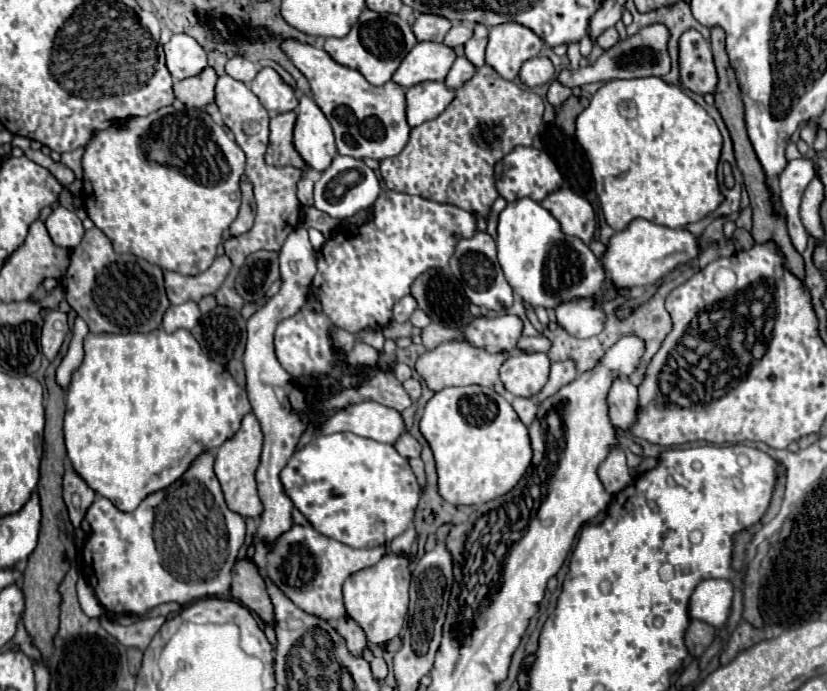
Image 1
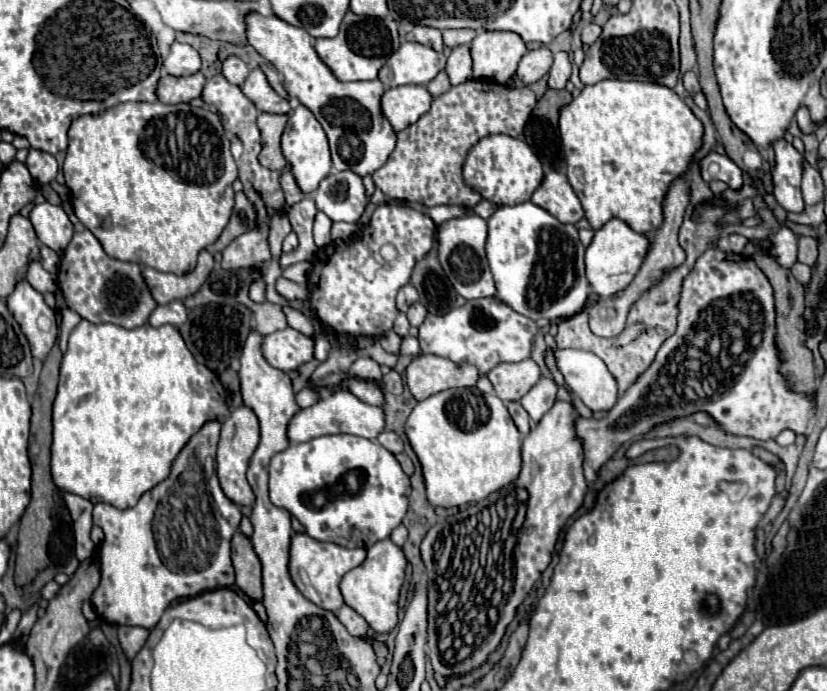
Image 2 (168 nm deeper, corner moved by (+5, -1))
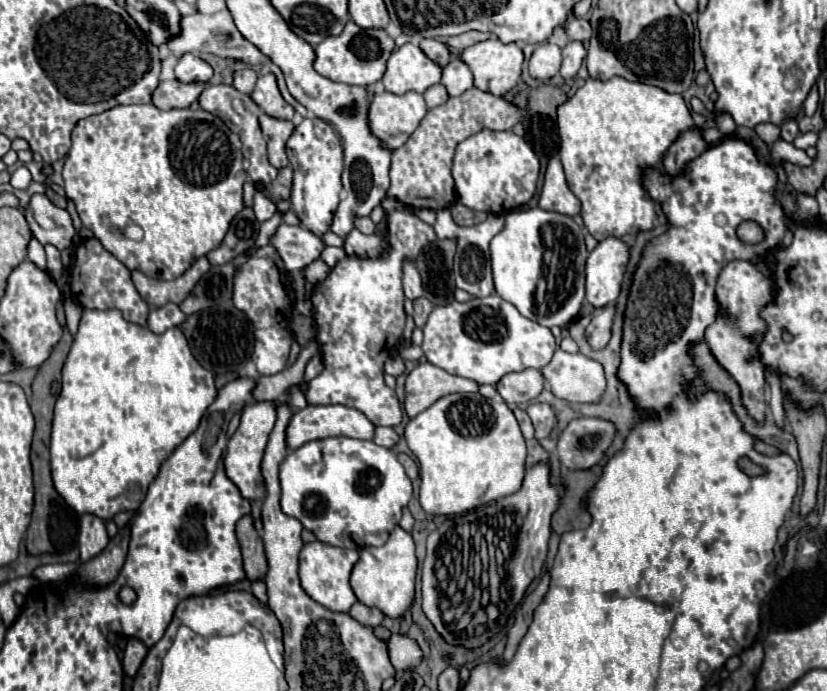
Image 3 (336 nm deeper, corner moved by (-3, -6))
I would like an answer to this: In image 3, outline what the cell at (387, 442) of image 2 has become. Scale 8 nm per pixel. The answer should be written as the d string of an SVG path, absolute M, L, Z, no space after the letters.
M378 426L376 432L374 432L374 438L372 438L376 444L384 446L384 448L392 448L396 442L398 442L398 434L392 430L392 428L384 428L384 426Z

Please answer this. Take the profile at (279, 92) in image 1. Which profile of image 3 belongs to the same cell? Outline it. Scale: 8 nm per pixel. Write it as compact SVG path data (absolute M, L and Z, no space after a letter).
M264 74L258 78L254 92L250 94L250 98L272 118L282 118L282 120L292 120L294 116L294 108L282 98L278 84L276 84L276 76L274 74Z

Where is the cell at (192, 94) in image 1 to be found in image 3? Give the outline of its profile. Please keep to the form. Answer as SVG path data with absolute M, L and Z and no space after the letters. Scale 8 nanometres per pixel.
M178 80L160 82L152 94L152 104L160 110L188 108L202 92L204 84L184 84Z

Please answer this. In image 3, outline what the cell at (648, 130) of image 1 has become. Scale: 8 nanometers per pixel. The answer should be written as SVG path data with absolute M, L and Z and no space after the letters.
M614 76L606 82L586 78L584 86L576 90L572 98L558 106L558 134L560 134L560 162L566 172L566 182L576 198L582 202L580 216L588 232L600 242L610 236L636 234L640 230L652 230L656 218L654 202L640 182L642 166L658 166L668 146L680 132L694 128L690 110L680 94L670 94L662 88L654 88L642 82L630 82L622 76Z

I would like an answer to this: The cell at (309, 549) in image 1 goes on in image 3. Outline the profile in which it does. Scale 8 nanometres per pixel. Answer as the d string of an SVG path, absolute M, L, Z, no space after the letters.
M318 540L304 544L300 552L300 582L304 592L316 600L318 604L326 606L332 612L348 612L350 606L356 602L354 590L350 588L350 572L358 560L356 550L336 548L330 544L322 544Z

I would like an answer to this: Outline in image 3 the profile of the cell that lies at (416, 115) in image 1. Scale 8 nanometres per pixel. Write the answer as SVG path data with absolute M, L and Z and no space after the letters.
M390 92L374 94L368 106L370 132L388 150L400 148L426 116L426 102L418 92L394 96Z

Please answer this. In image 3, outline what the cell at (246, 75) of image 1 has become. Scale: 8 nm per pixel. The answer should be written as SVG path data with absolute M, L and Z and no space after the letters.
M242 68L234 74L234 88L240 90L242 94L252 94L256 80L258 80L258 74L252 68Z

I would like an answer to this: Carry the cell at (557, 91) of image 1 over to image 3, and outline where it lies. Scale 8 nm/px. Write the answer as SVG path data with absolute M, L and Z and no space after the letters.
M570 40L564 48L562 48L562 56L564 56L564 62L562 62L562 68L560 68L560 74L570 80L576 76L576 72L580 70L582 66L582 60L586 56L586 50L582 46L582 42L578 40Z

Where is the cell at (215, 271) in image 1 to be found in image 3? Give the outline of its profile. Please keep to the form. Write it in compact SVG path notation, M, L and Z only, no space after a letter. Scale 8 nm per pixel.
M202 256L182 276L178 276L176 280L170 280L170 282L150 278L138 270L132 270L130 274L132 274L132 282L134 282L138 294L142 296L142 300L150 308L160 308L168 302L180 304L190 294L194 284L198 282L198 276L202 276L208 270L210 270L210 262L206 260L206 256Z

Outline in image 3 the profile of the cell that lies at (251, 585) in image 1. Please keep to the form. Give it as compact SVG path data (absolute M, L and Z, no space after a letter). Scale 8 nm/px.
M246 514L238 520L236 536L238 536L240 548L242 548L246 576L250 580L264 578L268 572L268 564L266 564L266 556L264 556L264 544L262 544L262 538L258 536L258 532L254 528L254 520L250 514Z

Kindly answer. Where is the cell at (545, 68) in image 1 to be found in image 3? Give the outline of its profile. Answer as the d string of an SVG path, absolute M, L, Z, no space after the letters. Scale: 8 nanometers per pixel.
M540 44L530 58L530 76L538 80L550 80L562 64L562 50L556 44Z

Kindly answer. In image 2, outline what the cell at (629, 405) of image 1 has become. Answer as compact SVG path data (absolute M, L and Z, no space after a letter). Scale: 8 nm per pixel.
M546 333L544 339L546 339L546 345L556 351L558 367L566 379L566 385L582 399L582 403L586 407L590 407L592 411L610 411L614 407L614 403L618 401L618 381L614 379L614 375L610 375L608 367L602 363L602 359L598 359L590 351L578 351L578 349L562 351L556 347L554 337L550 333Z

